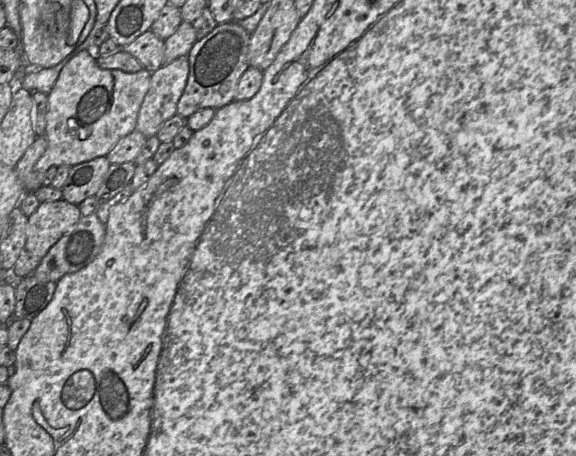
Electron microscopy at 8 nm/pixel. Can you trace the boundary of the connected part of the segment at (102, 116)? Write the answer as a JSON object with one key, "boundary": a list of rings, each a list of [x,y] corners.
{"boundary":[[[82,50],[60,71],[57,81],[48,94],[45,134],[47,149],[25,181],[25,193],[34,193],[43,186],[44,176],[51,166],[72,167],[97,157],[106,157],[121,138],[136,130],[138,113],[150,86],[151,72],[145,68],[134,73],[103,69],[97,64],[96,57],[97,54],[93,50]]]}

